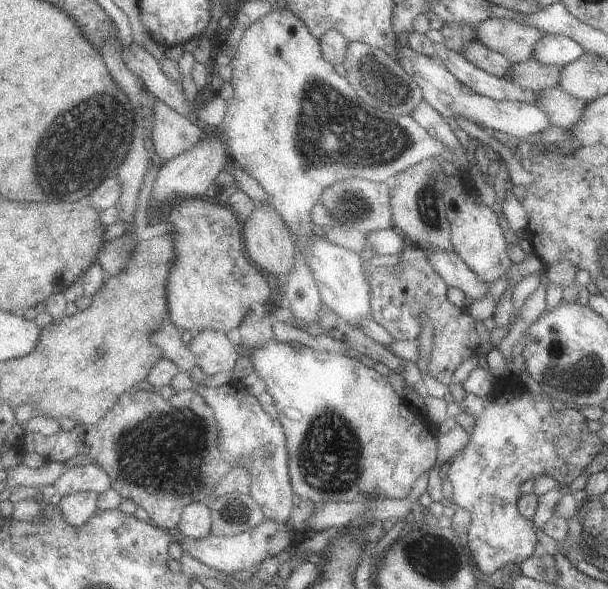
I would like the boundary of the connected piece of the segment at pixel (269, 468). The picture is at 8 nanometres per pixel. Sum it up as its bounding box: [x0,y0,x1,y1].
[171,370,296,523]

